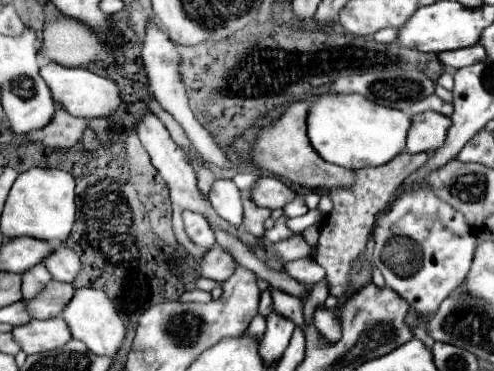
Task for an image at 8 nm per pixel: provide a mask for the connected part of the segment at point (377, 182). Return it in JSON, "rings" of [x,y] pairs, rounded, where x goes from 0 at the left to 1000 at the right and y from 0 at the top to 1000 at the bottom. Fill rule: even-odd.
{"rings":[[[808,412],[800,429],[791,429],[779,445],[723,456],[719,488],[711,499],[670,509],[666,531],[674,542],[674,569],[662,580],[658,601],[650,606],[646,660],[642,660],[642,682],[638,682],[638,704],[662,730],[670,795],[686,795],[690,784],[702,779],[715,709],[719,709],[719,698],[731,698],[739,682],[759,580],[783,558],[783,547],[796,536],[796,526],[804,520],[816,482],[828,466],[836,466],[840,456],[848,456],[848,445],[856,445],[864,429],[868,429],[868,412],[848,412],[848,418]]]}

